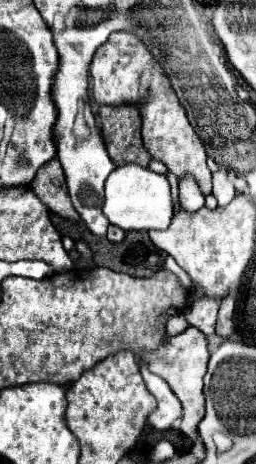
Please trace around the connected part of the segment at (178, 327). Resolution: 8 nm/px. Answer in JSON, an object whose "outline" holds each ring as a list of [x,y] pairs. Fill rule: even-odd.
{"outline":[[[174,315],[168,319],[168,335],[176,335],[176,333],[182,333],[182,329],[188,327],[188,321],[184,319],[184,315]]]}

